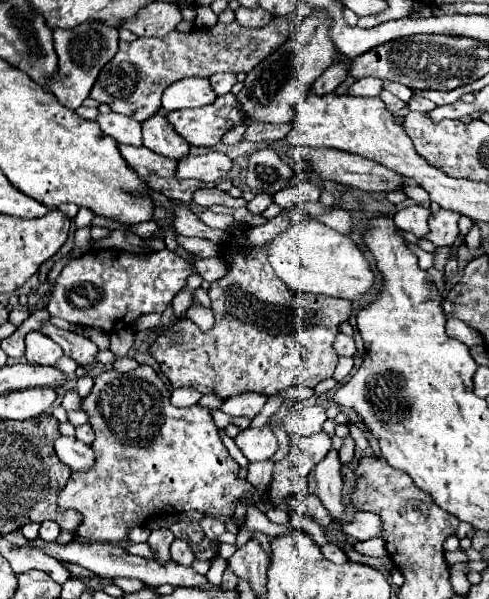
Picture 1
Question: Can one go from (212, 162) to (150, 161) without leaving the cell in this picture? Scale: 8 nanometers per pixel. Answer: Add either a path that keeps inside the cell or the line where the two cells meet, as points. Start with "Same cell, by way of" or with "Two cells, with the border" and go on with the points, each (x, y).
Two cells, with the border (177, 160), (175, 177), (181, 183), (183, 183)

